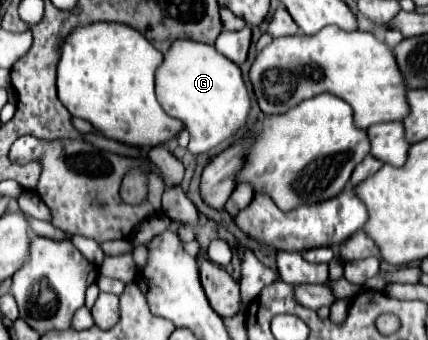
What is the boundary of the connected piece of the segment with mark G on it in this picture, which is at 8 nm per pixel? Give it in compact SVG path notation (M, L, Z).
M188 40L172 42L156 70L156 94L164 110L186 124L192 134L188 144L192 154L208 152L230 138L242 124L246 124L250 112L250 96L240 68L224 58L212 44Z

